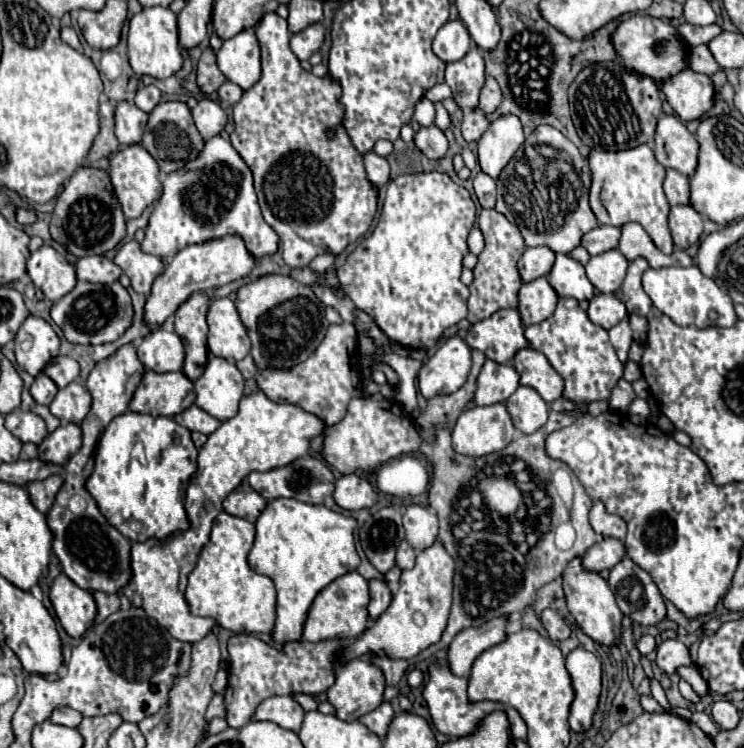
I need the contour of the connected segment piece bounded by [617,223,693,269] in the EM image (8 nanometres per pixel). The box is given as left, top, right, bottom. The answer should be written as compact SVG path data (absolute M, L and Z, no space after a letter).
M625 223L621 227L621 239L617 249L629 261L633 261L635 257L645 257L653 269L671 267L671 265L679 267L693 265L693 259L689 259L689 255L683 249L675 249L671 255L663 255L639 223Z

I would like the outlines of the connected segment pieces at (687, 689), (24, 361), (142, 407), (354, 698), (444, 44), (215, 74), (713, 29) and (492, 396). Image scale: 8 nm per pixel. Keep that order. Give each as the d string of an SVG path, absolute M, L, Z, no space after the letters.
M685 679L679 681L679 691L681 691L681 695L683 695L687 701L691 701L691 703L701 703L701 701L703 701L703 697L697 695L697 693L693 691L693 687L691 687Z
M27 317L15 335L15 359L17 365L31 377L37 377L41 369L59 355L59 337L51 325L37 317Z
M145 371L139 387L133 393L129 411L149 413L153 417L173 417L185 411L195 401L193 383L181 373Z
M353 659L337 671L337 679L335 679L333 687L327 689L327 701L335 707L335 711L337 711L335 715L341 717L341 721L355 721L361 715L365 715L381 705L383 689L385 689L383 683L385 683L383 675L373 663L363 661L363 659Z
M447 21L433 41L433 51L439 59L451 63L461 59L469 51L469 45L471 41L465 25L461 21Z
M205 49L199 63L197 63L197 87L205 93L217 93L217 89L225 83L225 75L217 69L215 53L211 49Z
M683 23L677 27L677 35L681 37L681 41L689 47L695 47L695 45L703 45L703 43L709 43L713 37L717 37L723 29L719 25L707 25L707 27L697 27L697 25L689 25L689 23Z
M491 359L485 361L473 395L475 405L503 403L519 387L519 375L513 365L501 365Z

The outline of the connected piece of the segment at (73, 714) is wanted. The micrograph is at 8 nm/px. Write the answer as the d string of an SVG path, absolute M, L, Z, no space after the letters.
M57 707L51 713L49 721L57 723L57 725L65 725L65 727L77 727L81 723L81 717L83 715L79 711L75 711L75 709L71 709L71 707Z

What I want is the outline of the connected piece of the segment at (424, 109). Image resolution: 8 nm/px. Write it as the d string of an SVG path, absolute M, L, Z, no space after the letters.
M421 99L415 107L415 115L413 115L415 121L419 121L421 125L433 125L435 121L435 105L429 101L429 99Z

